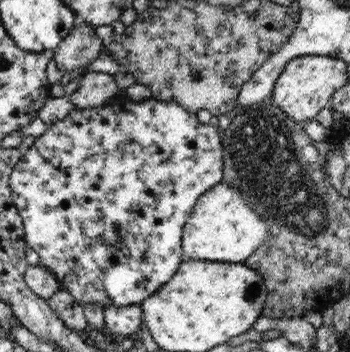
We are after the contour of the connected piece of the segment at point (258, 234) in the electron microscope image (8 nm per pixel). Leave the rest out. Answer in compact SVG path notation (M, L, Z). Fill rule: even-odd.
M220 183L197 199L184 226L182 247L187 259L243 262L263 244L265 237L265 222L257 211L253 210L239 190Z

